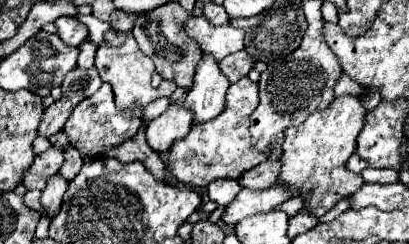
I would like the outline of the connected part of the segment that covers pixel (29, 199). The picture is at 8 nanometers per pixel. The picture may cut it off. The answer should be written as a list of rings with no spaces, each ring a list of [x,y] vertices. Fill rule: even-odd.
[[[31,190],[31,192],[27,192],[27,194],[23,196],[25,206],[27,206],[27,208],[31,208],[31,210],[41,212],[41,210],[43,210],[43,206],[41,206],[41,202],[39,202],[39,196],[41,196],[41,192],[39,192],[39,190]]]

